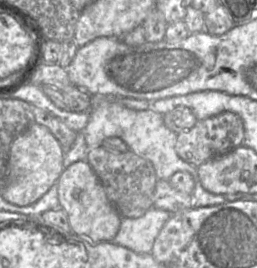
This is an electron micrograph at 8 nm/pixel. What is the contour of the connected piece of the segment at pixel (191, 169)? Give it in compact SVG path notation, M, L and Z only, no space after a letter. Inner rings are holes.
M93 95L92 96L92 106L90 108L90 118L88 124L82 131L86 140L86 145L89 149L99 147L103 140L108 137L119 137L128 146L129 150L137 154L138 156L145 158L150 161L153 165L157 179L169 180L170 177L178 172L185 171L192 175L195 186L193 193L191 194L191 206L194 208L213 206L227 202L227 197L222 194L213 194L205 190L200 182L197 167L189 164L179 157L175 150L175 144L178 134L170 130L163 121L163 114L156 112L155 110L148 108L146 110L133 110L129 109L122 104L120 104L116 98L129 98L129 97L106 97L105 95Z

